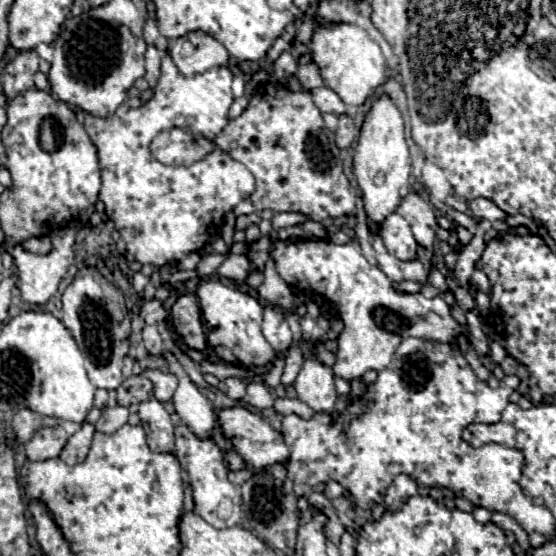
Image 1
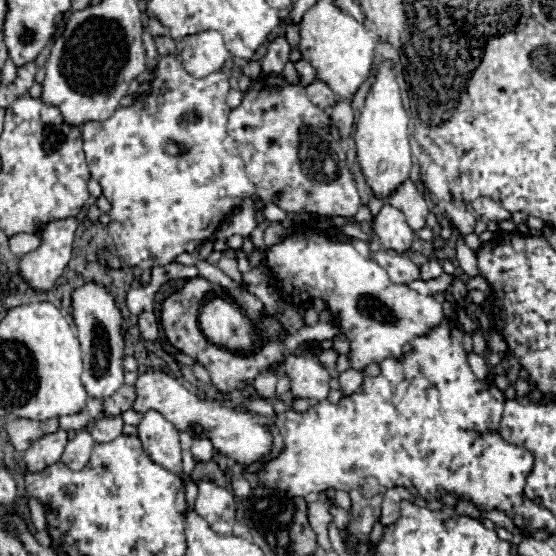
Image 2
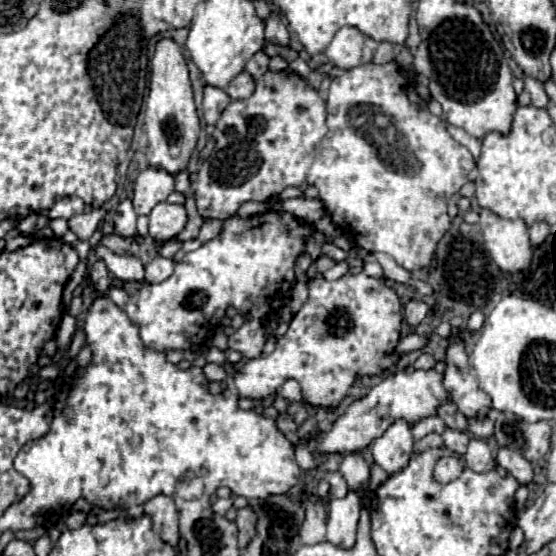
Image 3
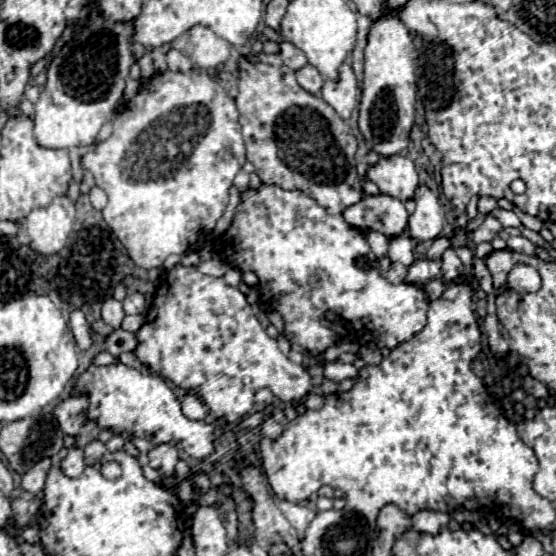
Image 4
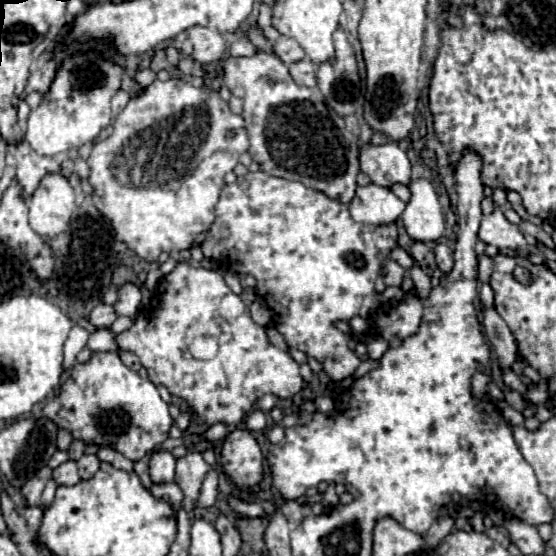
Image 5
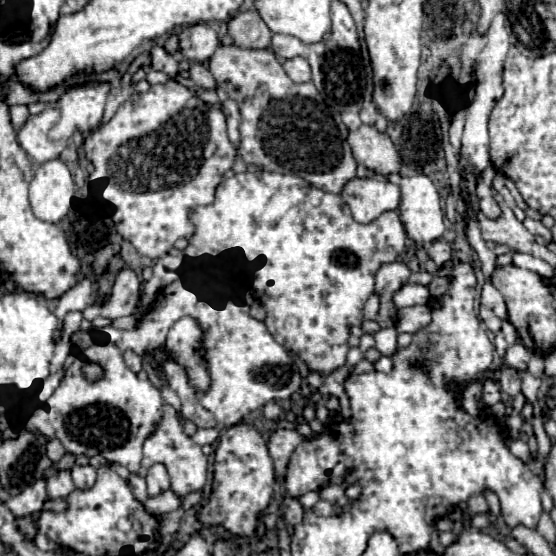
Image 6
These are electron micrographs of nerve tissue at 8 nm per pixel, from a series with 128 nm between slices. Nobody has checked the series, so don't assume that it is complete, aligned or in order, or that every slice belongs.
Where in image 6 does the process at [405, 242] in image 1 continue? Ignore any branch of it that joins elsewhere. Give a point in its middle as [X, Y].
[368, 198]

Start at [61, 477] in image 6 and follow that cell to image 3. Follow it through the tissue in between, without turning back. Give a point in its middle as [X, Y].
[478, 457]

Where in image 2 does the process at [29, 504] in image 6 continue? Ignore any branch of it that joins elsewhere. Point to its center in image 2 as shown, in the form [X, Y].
[48, 451]

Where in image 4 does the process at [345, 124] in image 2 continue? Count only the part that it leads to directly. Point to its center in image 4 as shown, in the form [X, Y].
[342, 96]

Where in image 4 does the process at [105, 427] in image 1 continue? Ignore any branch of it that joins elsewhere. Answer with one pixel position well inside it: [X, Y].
[92, 453]

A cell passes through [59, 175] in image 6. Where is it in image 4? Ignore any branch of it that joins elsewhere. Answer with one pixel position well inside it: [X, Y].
[47, 228]

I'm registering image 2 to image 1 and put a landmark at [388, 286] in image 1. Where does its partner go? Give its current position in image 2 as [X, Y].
[388, 286]

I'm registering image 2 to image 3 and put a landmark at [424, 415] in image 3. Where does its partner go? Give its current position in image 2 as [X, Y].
[131, 415]

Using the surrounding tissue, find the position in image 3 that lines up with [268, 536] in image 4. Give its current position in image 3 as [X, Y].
[287, 536]

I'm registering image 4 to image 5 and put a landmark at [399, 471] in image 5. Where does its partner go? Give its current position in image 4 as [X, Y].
[399, 471]

